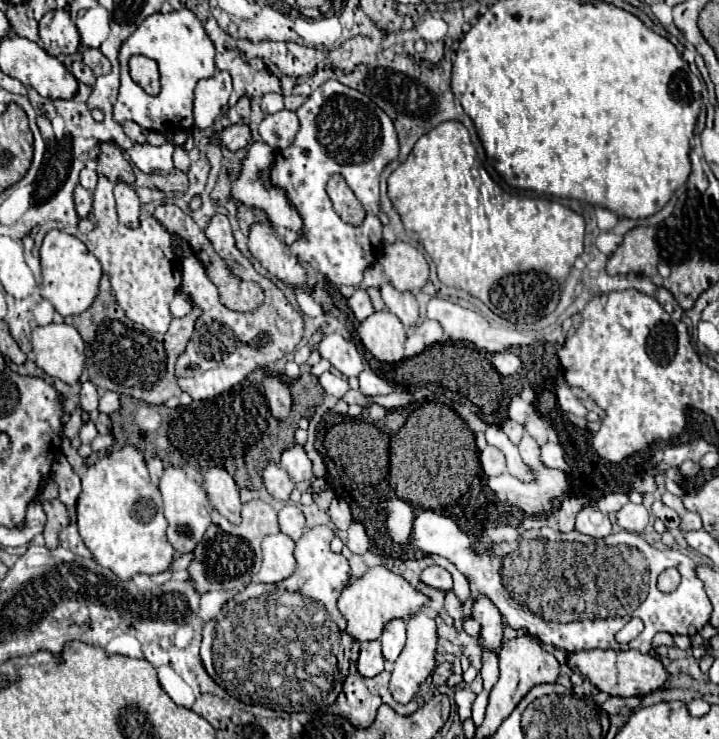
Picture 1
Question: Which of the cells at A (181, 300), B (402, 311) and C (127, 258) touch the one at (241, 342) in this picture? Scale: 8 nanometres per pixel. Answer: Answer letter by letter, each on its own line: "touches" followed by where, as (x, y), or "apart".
A: touches (188, 296)
B: apart
C: touches (180, 274)

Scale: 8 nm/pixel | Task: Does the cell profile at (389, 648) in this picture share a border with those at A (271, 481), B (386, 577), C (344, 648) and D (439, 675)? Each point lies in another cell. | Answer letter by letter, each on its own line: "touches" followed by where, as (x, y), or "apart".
A: apart
B: touches (388, 622)
C: apart
D: apart

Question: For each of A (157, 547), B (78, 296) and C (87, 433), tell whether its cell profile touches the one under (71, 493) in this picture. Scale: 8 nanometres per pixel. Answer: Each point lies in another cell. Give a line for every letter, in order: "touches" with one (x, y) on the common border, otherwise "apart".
A: touches (81, 489)
B: apart
C: apart

